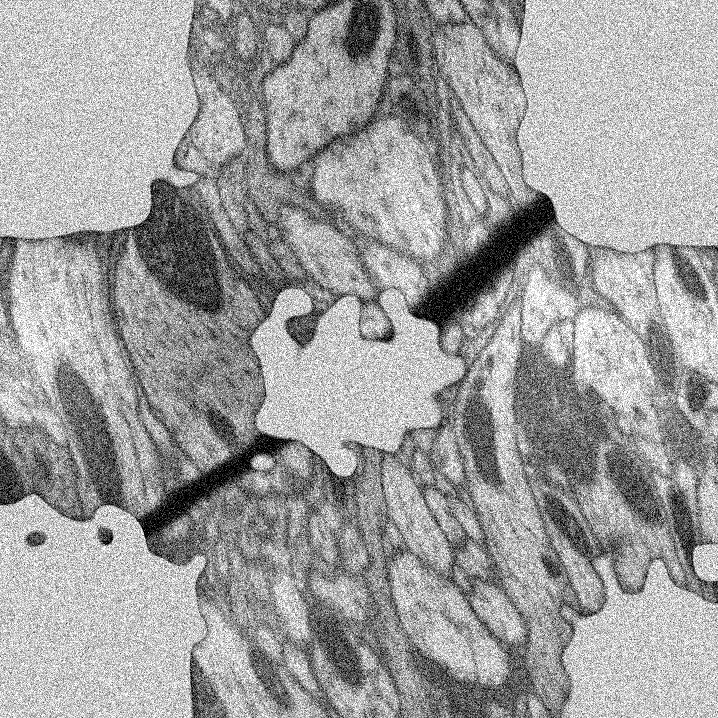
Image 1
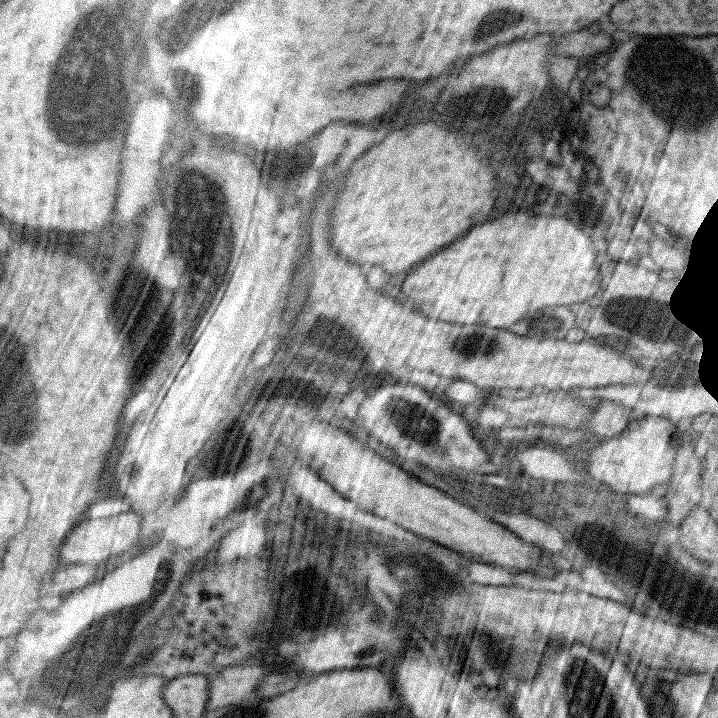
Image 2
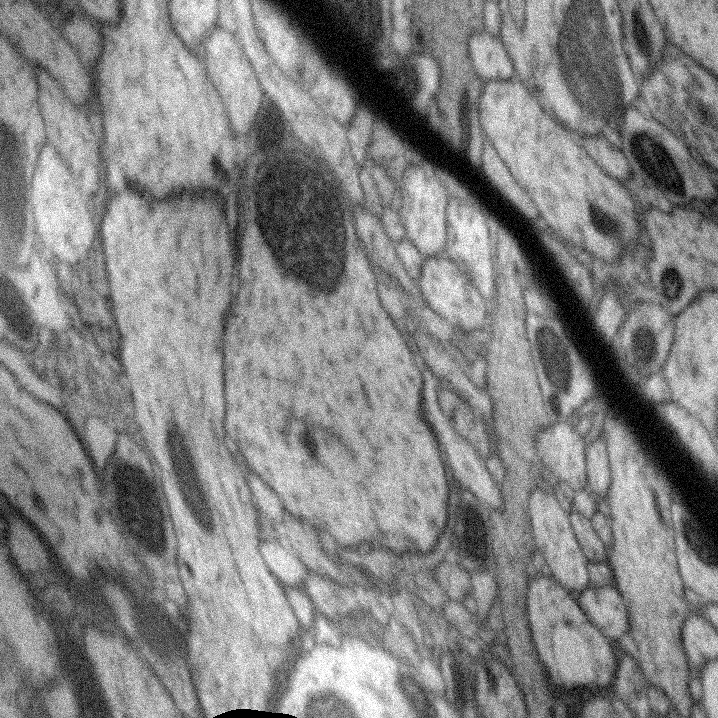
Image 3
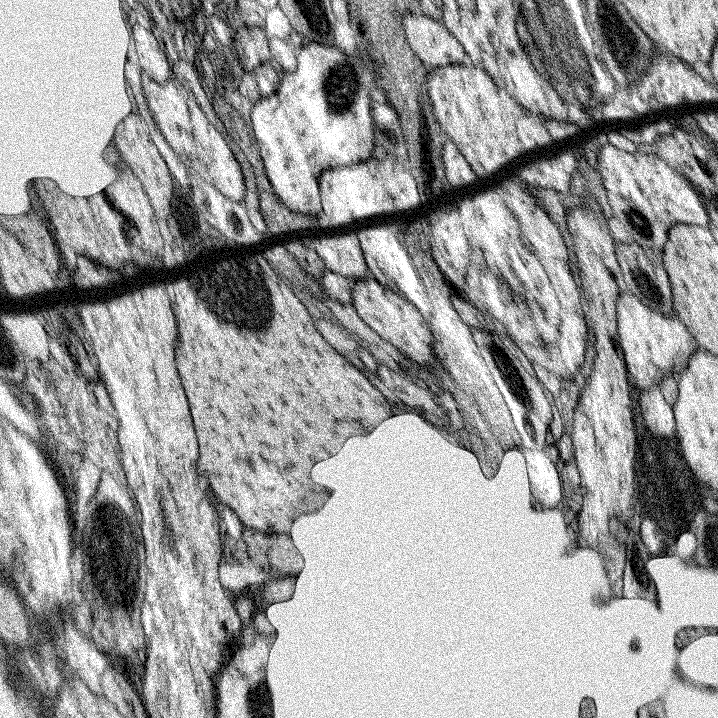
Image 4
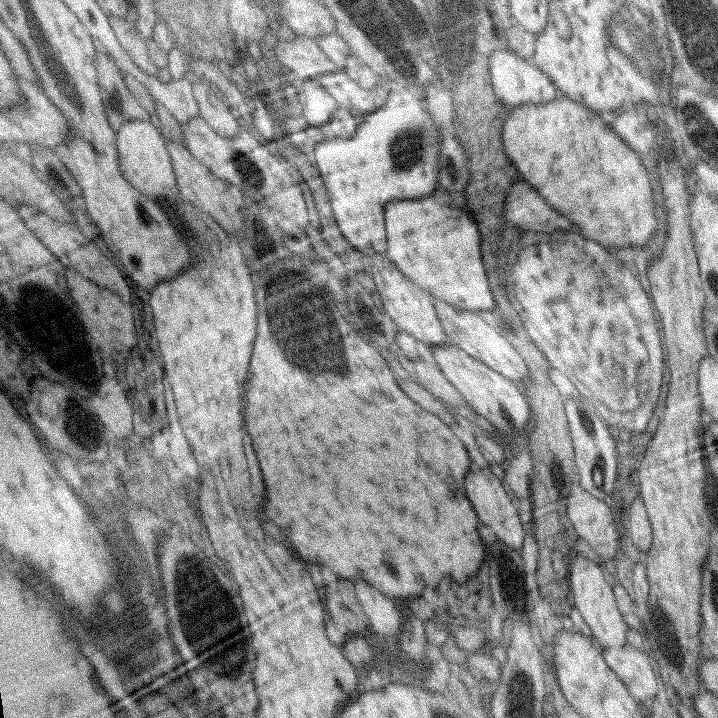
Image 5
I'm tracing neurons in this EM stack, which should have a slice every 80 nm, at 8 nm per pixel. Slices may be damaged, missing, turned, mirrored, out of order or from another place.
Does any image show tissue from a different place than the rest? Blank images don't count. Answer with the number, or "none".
2

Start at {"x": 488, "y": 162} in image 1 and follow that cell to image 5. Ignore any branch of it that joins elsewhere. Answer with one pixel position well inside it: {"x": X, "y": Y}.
{"x": 525, "y": 208}

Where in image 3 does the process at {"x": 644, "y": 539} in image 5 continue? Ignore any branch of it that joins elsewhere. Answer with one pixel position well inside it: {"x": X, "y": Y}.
{"x": 599, "y": 475}

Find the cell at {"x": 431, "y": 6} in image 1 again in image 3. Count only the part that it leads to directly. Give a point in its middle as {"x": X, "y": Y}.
{"x": 492, "y": 62}

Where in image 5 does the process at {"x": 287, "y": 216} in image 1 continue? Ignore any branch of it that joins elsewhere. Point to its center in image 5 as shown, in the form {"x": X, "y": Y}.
{"x": 412, "y": 309}

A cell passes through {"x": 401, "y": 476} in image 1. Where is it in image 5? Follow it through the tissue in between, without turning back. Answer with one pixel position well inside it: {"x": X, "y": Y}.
{"x": 595, "y": 598}

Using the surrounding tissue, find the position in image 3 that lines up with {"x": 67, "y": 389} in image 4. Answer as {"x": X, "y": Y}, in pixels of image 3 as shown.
{"x": 85, "y": 363}

